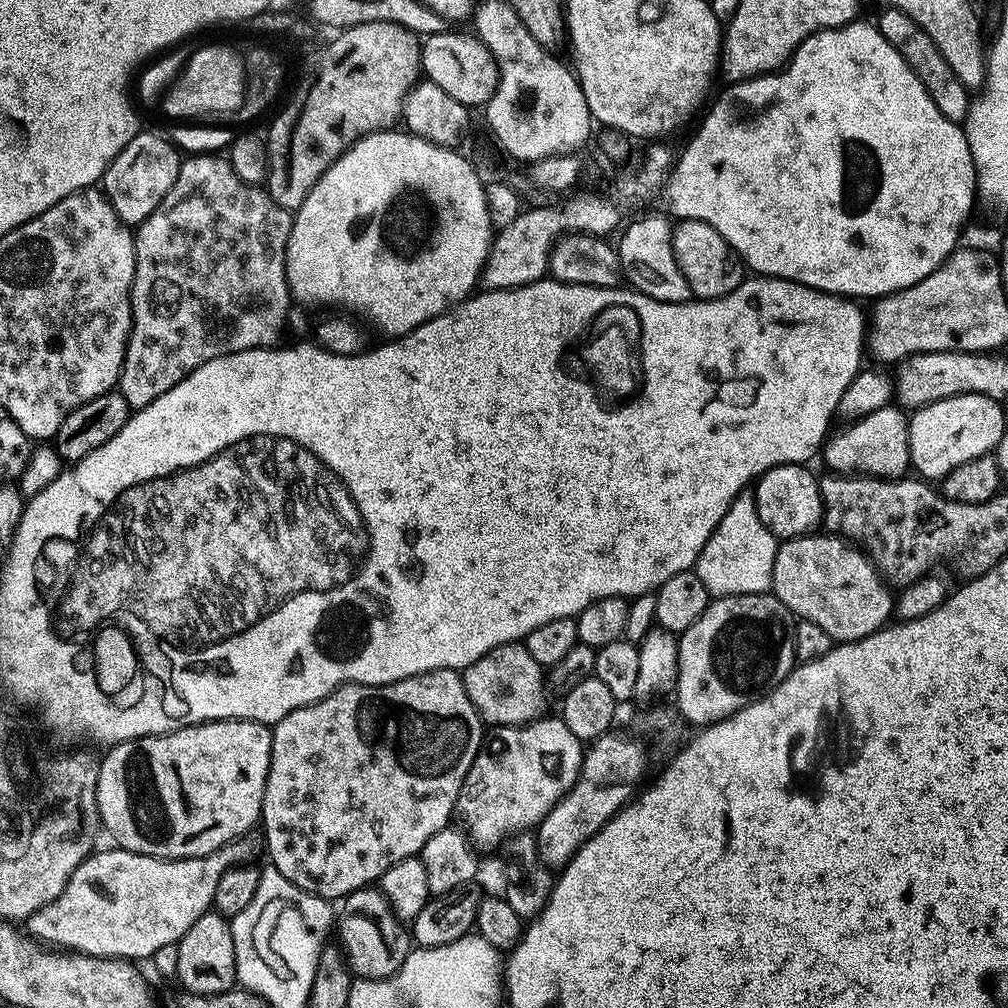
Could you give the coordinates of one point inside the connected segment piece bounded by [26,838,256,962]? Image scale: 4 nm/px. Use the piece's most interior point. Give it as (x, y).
(116, 904)

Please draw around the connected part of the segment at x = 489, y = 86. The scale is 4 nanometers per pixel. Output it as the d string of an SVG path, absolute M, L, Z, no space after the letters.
M445 30L427 37L422 44L422 72L431 83L442 86L450 98L458 98L458 102L469 106L487 105L500 85L497 56L475 35L464 32Z

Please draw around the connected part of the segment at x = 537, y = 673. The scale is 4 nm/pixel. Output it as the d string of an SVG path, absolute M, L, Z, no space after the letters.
M523 643L503 644L482 654L482 658L463 669L462 675L466 694L485 725L502 728L527 726L547 713L544 711L548 708L550 688L546 683L545 669L534 662Z

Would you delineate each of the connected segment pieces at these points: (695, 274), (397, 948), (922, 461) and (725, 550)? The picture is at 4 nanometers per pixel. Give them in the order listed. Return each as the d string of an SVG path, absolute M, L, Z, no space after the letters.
M681 220L672 230L672 249L674 258L678 262L678 270L690 282L690 290L693 297L701 300L717 300L719 296L725 296L737 291L744 280L745 265L722 234L714 230L701 220Z
M357 887L350 895L343 897L344 909L341 912L339 909L334 928L340 931L338 944L349 973L362 980L385 980L386 977L393 976L408 957L410 932L397 920L384 898L384 893L372 888Z
M962 392L958 396L915 409L908 421L911 467L917 468L921 477L936 482L946 473L962 466L962 462L989 455L1006 434L1004 412L1000 408L1003 407L989 396L977 392Z
M745 490L733 498L722 522L710 534L702 554L696 559L695 572L702 578L709 597L741 596L767 593L772 587L772 571L778 547L778 537L758 518L756 497Z

